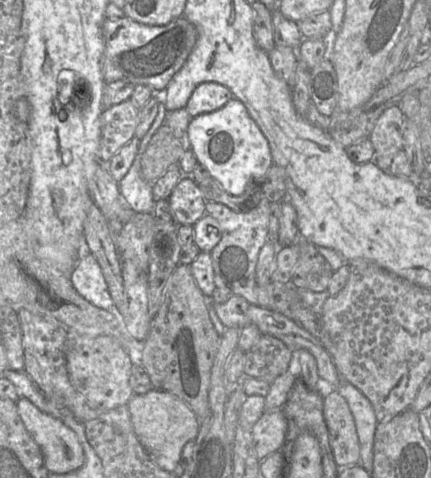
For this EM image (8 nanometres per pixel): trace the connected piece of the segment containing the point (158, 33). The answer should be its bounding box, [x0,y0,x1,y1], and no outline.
[102,16,199,93]

